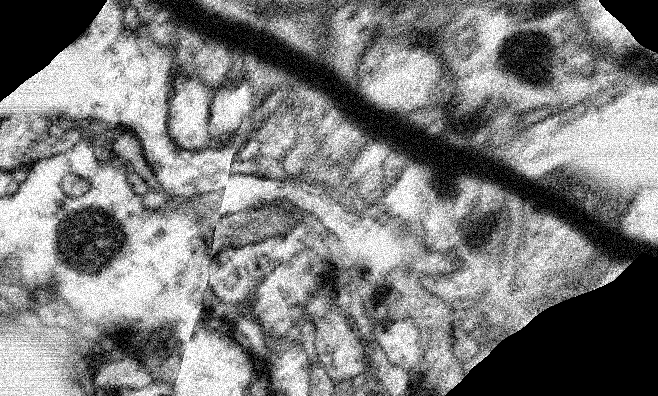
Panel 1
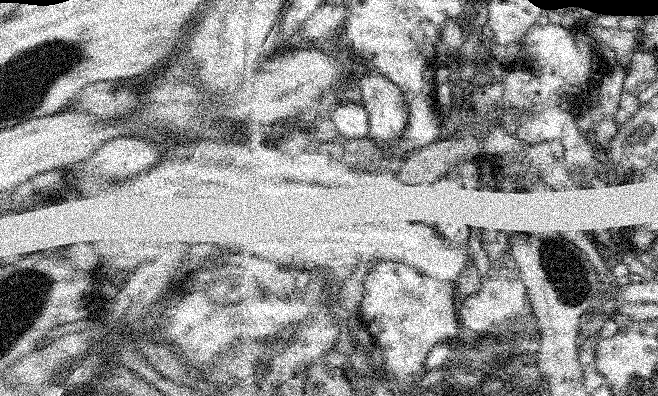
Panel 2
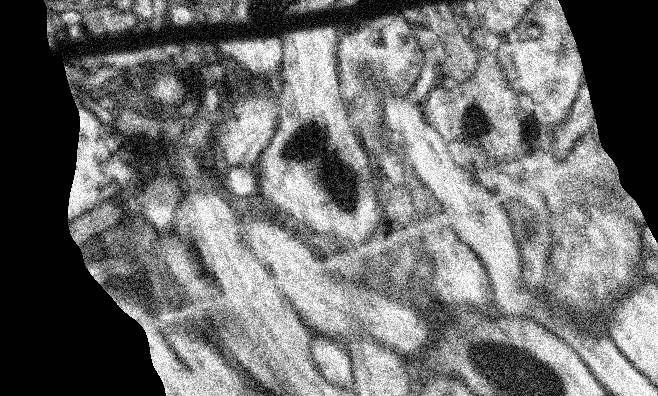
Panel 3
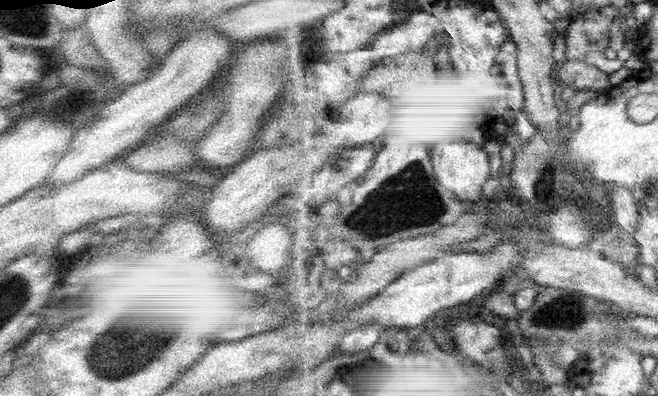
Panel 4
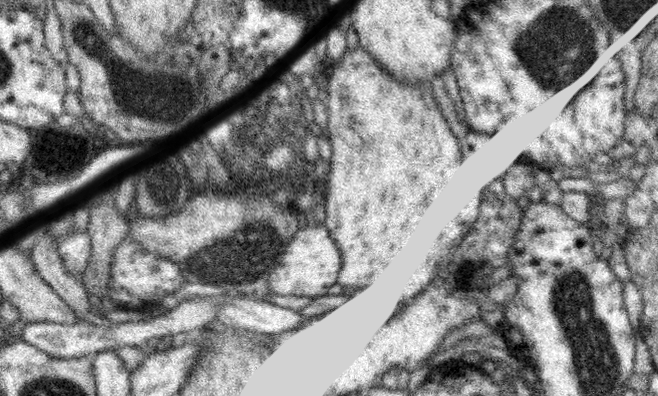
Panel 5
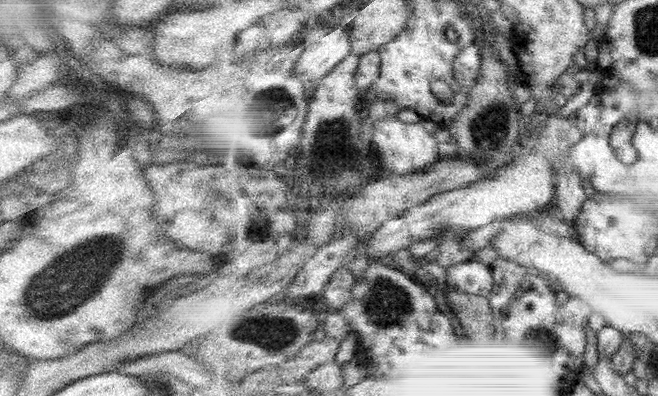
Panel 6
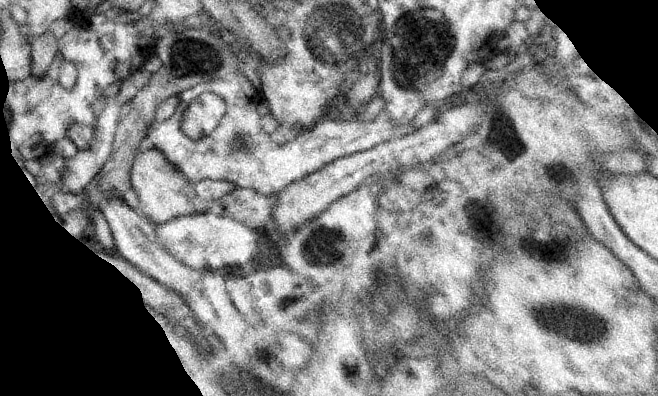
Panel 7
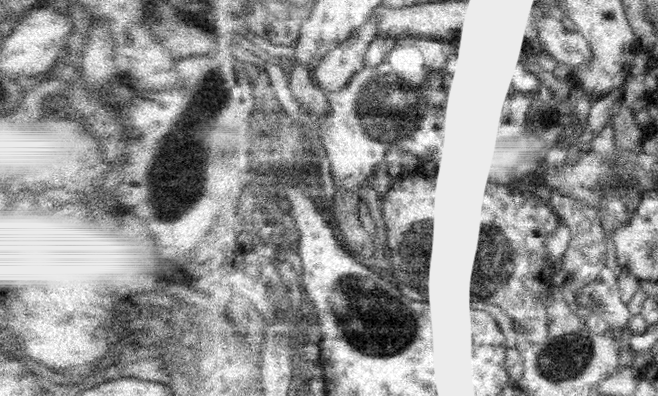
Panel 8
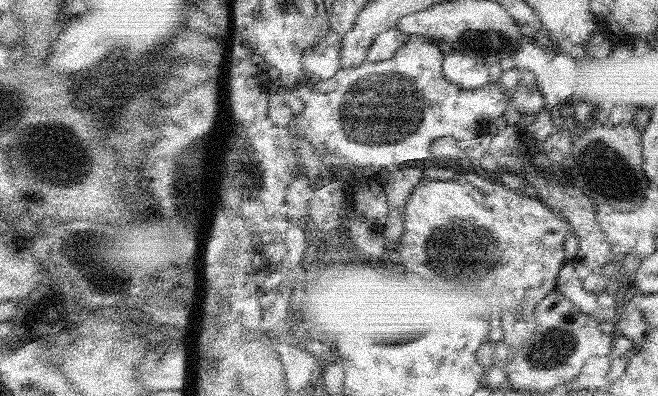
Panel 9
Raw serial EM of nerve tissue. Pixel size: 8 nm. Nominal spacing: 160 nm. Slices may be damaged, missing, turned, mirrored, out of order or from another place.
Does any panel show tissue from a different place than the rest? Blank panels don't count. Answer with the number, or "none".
5

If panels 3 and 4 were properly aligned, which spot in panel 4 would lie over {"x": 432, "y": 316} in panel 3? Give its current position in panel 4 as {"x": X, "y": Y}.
{"x": 215, "y": 271}

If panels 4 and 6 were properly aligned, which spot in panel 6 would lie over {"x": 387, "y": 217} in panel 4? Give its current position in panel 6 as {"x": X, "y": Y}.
{"x": 321, "y": 173}

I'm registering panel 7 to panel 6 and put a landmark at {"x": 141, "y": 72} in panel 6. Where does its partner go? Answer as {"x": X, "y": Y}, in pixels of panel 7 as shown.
{"x": 341, "y": 370}

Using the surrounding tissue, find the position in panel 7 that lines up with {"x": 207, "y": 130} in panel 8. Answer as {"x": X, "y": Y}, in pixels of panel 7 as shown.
{"x": 365, "y": 304}

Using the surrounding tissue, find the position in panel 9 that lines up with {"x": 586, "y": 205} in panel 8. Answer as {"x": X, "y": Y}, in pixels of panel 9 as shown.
{"x": 580, "y": 195}

